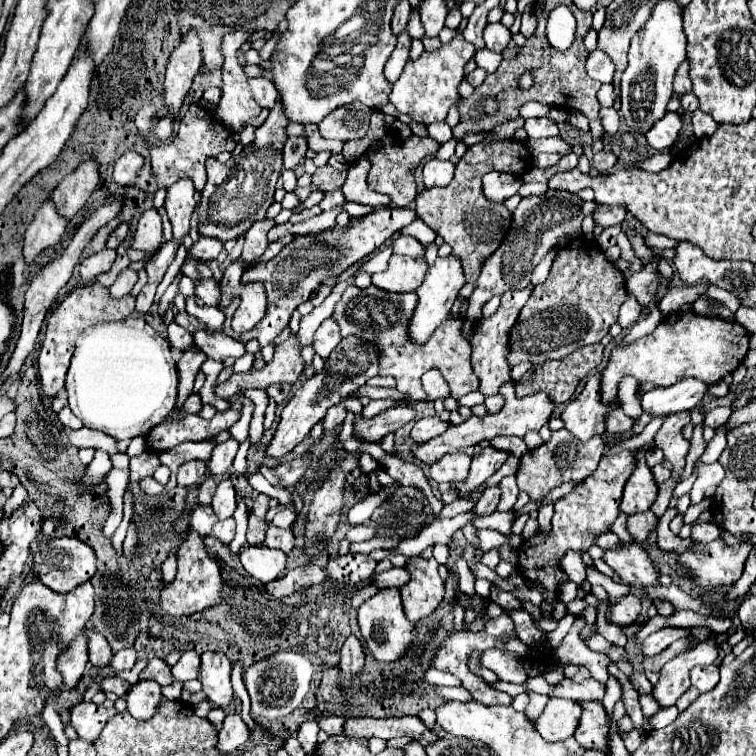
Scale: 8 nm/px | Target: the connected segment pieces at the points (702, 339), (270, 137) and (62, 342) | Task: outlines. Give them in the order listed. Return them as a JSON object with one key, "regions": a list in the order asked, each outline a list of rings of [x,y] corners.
{"regions":[[[[694,311],[672,313],[672,315],[664,317],[662,323],[650,335],[640,337],[640,339],[636,339],[634,343],[626,345],[626,347],[614,347],[610,363],[602,371],[602,395],[604,395],[604,399],[608,403],[616,401],[618,381],[624,375],[632,375],[632,377],[636,377],[638,381],[644,381],[644,383],[652,381],[656,387],[670,387],[670,385],[674,385],[674,383],[678,383],[682,379],[688,379],[688,377],[700,379],[706,385],[718,383],[728,373],[734,373],[736,367],[742,363],[742,359],[748,353],[748,339],[750,339],[750,333],[736,321],[724,321],[724,319],[718,319],[718,317],[702,317],[702,315],[696,315]]],[[[280,101],[270,109],[270,115],[262,127],[256,129],[256,139],[252,145],[244,147],[238,157],[220,163],[214,157],[206,161],[208,181],[200,195],[198,203],[198,231],[202,237],[216,237],[228,241],[246,233],[256,221],[266,217],[266,209],[274,201],[274,187],[282,173],[282,147],[288,139],[286,127],[288,119],[284,117],[284,107]]],[[[92,283],[86,287],[76,287],[56,309],[50,311],[50,317],[46,319],[46,331],[42,337],[42,347],[38,355],[38,373],[40,373],[40,385],[44,395],[54,397],[64,389],[64,377],[72,359],[74,343],[78,335],[100,321],[120,321],[126,319],[134,311],[134,297],[126,295],[124,299],[110,297],[108,289],[100,283]]]]}

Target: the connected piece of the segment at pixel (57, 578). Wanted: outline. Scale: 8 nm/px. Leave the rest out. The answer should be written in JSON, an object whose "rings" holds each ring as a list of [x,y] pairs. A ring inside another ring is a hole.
{"rings":[[[56,537],[38,545],[38,549],[34,551],[34,567],[38,571],[38,579],[46,587],[50,587],[56,593],[68,593],[96,573],[96,557],[86,543],[74,537]]]}

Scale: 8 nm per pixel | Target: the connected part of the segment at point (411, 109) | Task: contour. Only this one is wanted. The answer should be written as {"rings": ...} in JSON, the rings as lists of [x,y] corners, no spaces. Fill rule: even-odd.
{"rings":[[[456,33],[452,43],[442,45],[438,51],[424,51],[416,61],[408,61],[400,79],[394,83],[392,93],[390,93],[390,103],[402,111],[408,113],[412,119],[418,123],[430,125],[436,121],[444,121],[446,113],[452,105],[458,105],[460,95],[458,95],[458,85],[464,77],[464,67],[466,63],[474,57],[476,49],[472,43],[468,43],[462,33]]]}

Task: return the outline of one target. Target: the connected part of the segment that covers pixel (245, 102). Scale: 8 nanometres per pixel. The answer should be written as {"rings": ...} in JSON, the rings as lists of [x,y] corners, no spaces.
{"rings":[[[234,31],[222,39],[222,99],[216,109],[218,121],[230,131],[238,131],[248,119],[260,115],[260,105],[254,101],[244,67],[238,61],[238,49],[254,31]]]}

